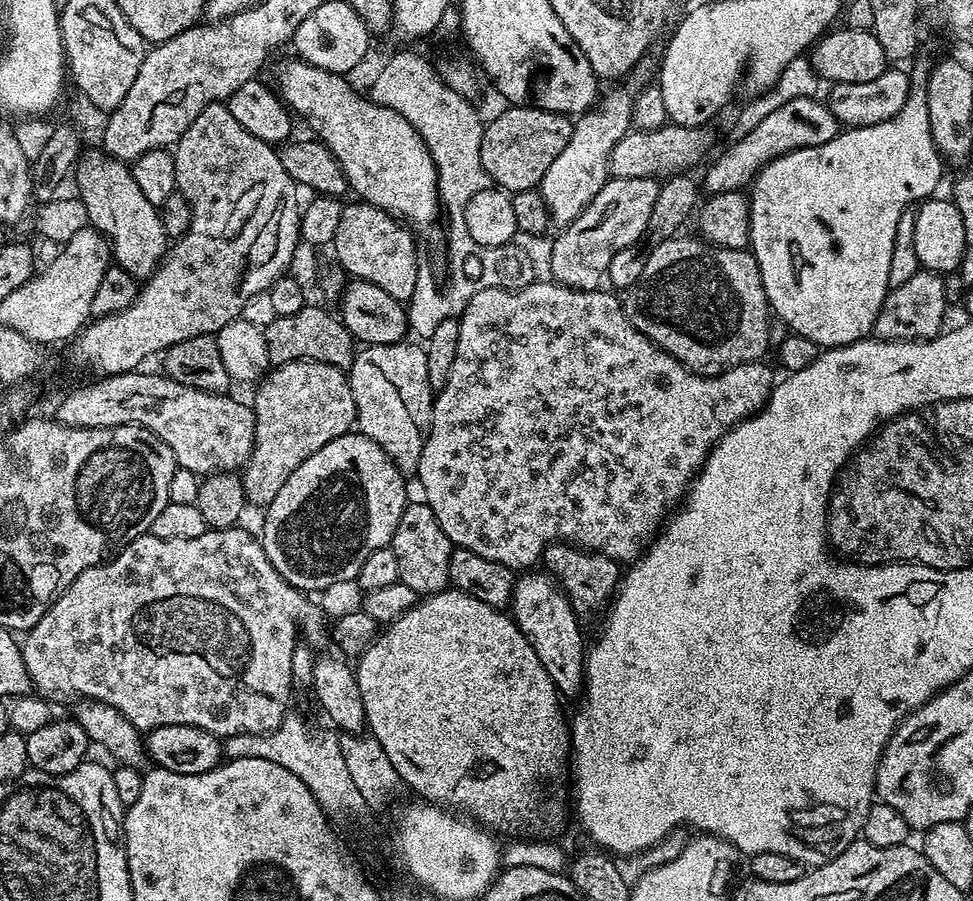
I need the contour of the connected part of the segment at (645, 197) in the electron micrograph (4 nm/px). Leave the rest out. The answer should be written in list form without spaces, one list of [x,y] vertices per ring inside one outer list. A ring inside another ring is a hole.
[[[610,178],[594,194],[594,198],[574,218],[574,222],[563,225],[560,237],[552,244],[548,264],[552,267],[551,279],[567,288],[581,288],[587,292],[599,289],[607,277],[610,258],[618,250],[630,248],[641,243],[640,239],[649,231],[650,213],[658,198],[661,181],[650,178]]]

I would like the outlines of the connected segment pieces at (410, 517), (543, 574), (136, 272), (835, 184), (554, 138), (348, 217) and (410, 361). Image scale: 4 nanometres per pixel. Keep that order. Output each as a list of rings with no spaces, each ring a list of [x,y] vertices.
[[[409,502],[404,507],[390,547],[394,558],[398,558],[399,583],[410,586],[410,590],[414,590],[417,597],[432,596],[449,587],[450,554],[454,545],[450,538],[446,538],[446,530],[438,526],[438,518],[434,518],[434,510],[430,510],[428,504]]]
[[[547,570],[536,571],[525,571],[516,581],[510,605],[512,621],[518,626],[518,630],[522,630],[526,642],[530,642],[530,647],[534,649],[534,654],[538,654],[542,670],[550,674],[561,697],[579,697],[584,686],[586,655],[586,639],[580,633],[581,617],[573,610],[556,579]]]
[[[107,154],[100,156],[85,155],[74,169],[78,198],[86,206],[88,224],[95,228],[108,241],[111,259],[114,264],[135,278],[147,278],[156,271],[157,264],[164,259],[164,253],[170,241],[160,221],[157,205],[146,202],[142,190],[138,190],[138,182],[134,182],[131,167],[121,160],[114,160]]]
[[[917,59],[910,68],[908,85],[908,101],[894,118],[886,122],[878,122],[865,128],[848,128],[841,130],[830,142],[822,142],[822,146],[799,148],[787,152],[776,160],[770,161],[750,185],[750,251],[758,262],[758,270],[762,274],[762,286],[766,290],[769,309],[797,336],[810,338],[810,342],[820,345],[821,349],[841,348],[873,335],[878,310],[882,310],[882,302],[890,291],[890,254],[894,250],[894,234],[898,230],[898,218],[909,211],[917,202],[929,195],[928,184],[936,184],[944,176],[945,161],[936,148],[930,134],[930,110],[926,102],[928,93],[929,61]]]
[[[508,106],[505,112],[500,112],[491,121],[485,123],[482,134],[482,166],[486,170],[489,181],[497,189],[511,194],[513,192],[525,192],[531,188],[539,189],[546,170],[550,170],[554,158],[566,150],[566,142],[570,142],[573,121],[562,112],[551,112],[541,108],[527,106]]]
[[[355,203],[344,204],[338,234],[334,234],[330,245],[331,251],[336,251],[337,262],[349,272],[349,277],[370,282],[386,290],[390,298],[406,302],[414,294],[414,282],[418,282],[422,267],[422,261],[416,257],[416,244],[407,232],[409,229],[378,206]]]
[[[419,343],[370,344],[361,347],[346,375],[354,394],[355,427],[378,442],[398,471],[415,473],[432,425],[434,390],[426,374],[426,354]]]

